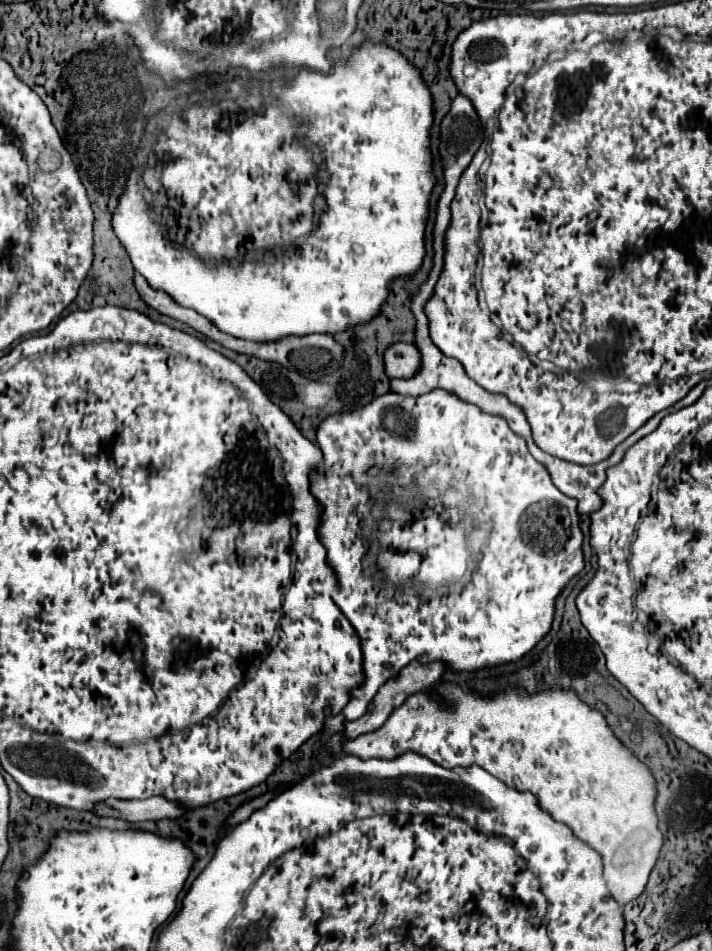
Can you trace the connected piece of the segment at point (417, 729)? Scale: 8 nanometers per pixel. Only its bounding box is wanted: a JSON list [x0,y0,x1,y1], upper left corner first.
[344,684,662,904]

